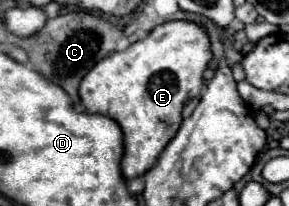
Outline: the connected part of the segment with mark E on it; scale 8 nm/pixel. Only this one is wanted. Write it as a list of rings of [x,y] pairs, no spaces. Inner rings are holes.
[[[169,21],[155,27],[147,39],[133,43],[129,49],[121,53],[111,53],[101,59],[81,81],[79,97],[85,107],[85,113],[101,113],[119,123],[123,131],[123,159],[121,173],[123,177],[135,179],[149,171],[159,159],[165,145],[175,137],[183,117],[181,111],[187,101],[195,99],[203,89],[203,71],[211,61],[209,37],[207,31],[191,21]]]

